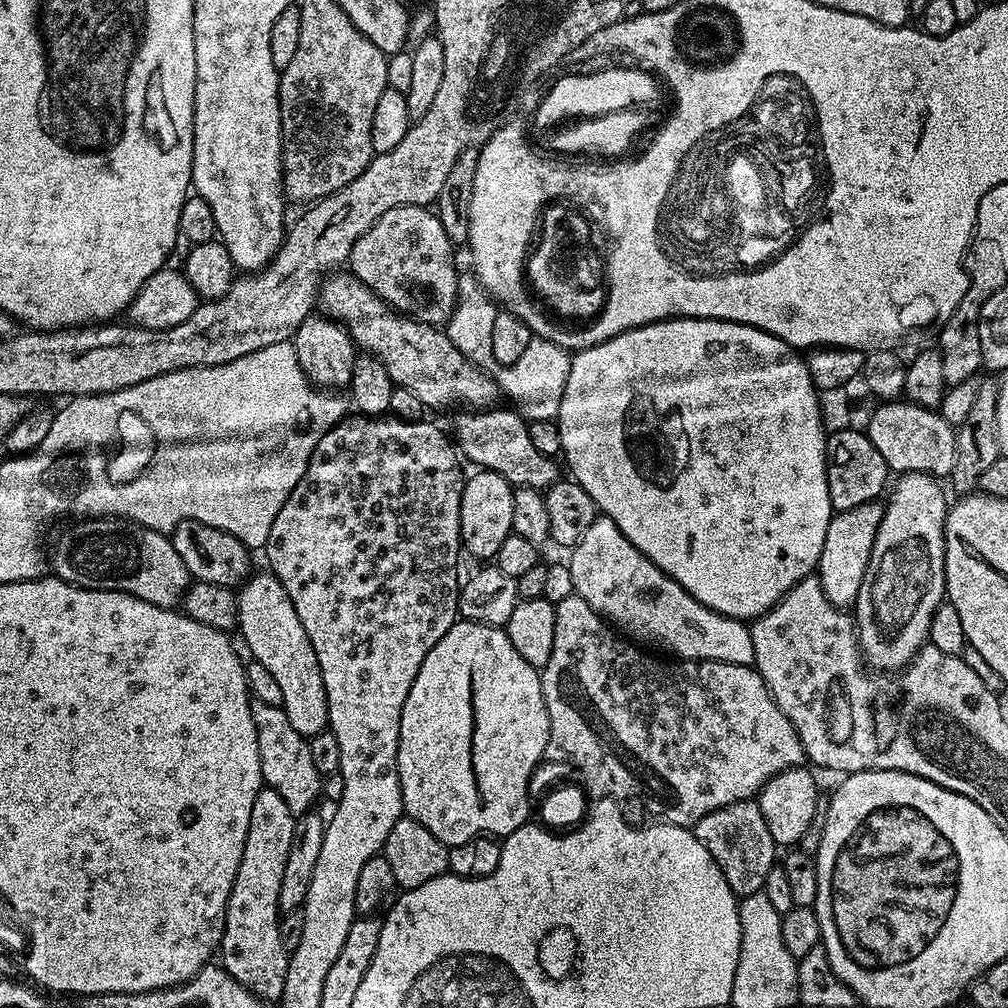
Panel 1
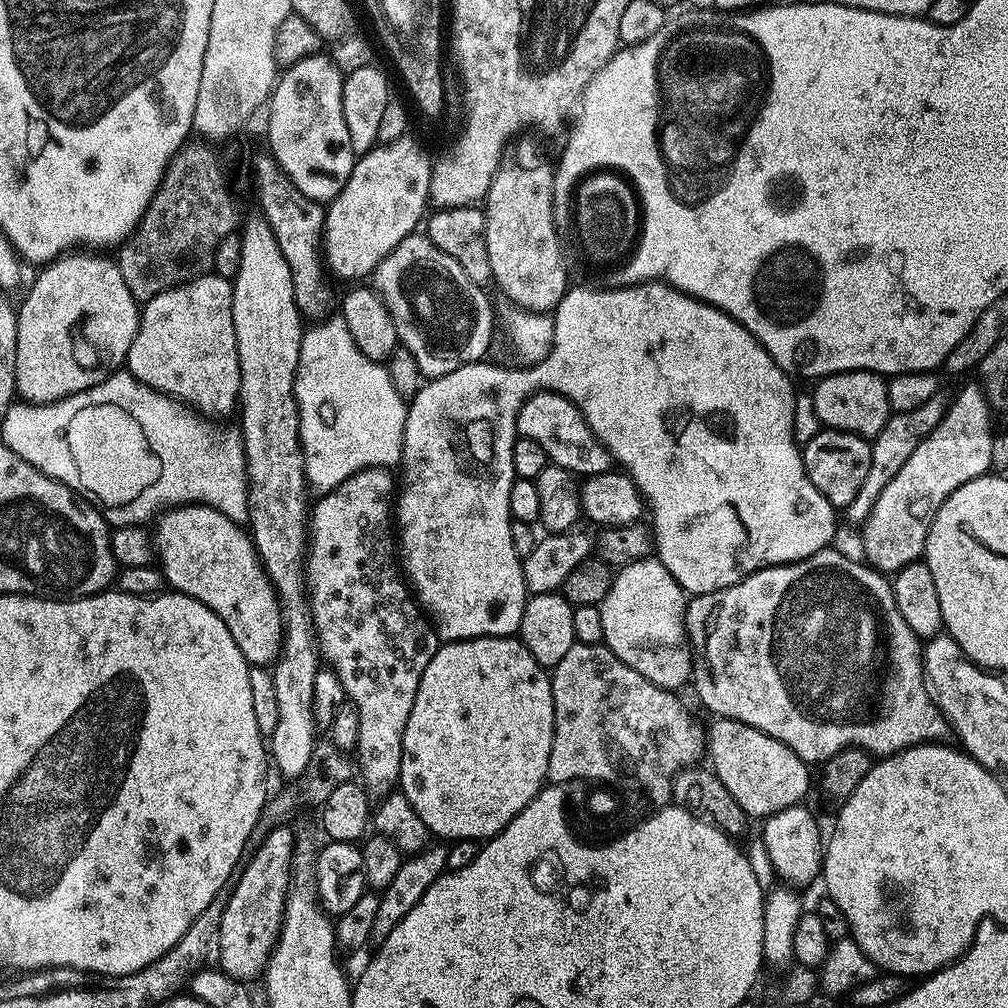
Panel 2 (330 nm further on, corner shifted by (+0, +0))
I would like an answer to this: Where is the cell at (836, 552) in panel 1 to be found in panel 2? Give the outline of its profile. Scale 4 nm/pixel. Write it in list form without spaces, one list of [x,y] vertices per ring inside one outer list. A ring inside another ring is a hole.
[[[979,383],[964,384],[956,392],[956,397],[944,409],[942,422],[914,454],[890,478],[890,486],[882,490],[874,510],[862,526],[864,531],[864,552],[867,563],[884,574],[894,574],[899,568],[917,563],[924,555],[926,534],[930,534],[930,522],[934,514],[958,490],[979,476],[989,475],[992,468],[992,415],[994,409],[988,403],[988,395]]]

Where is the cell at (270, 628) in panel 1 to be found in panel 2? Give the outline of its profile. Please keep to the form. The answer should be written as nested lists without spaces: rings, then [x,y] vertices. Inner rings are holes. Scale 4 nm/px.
[[[205,504],[169,508],[159,513],[155,524],[154,552],[165,581],[175,591],[185,592],[210,606],[210,610],[226,622],[230,638],[238,642],[238,650],[242,650],[249,665],[271,665],[284,644],[284,616],[280,613],[280,599],[263,570],[251,535],[226,518],[226,514]]]

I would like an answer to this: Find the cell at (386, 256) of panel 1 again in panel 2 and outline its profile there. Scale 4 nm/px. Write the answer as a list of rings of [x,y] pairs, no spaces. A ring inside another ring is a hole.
[[[413,234],[398,242],[398,246],[394,246],[394,250],[376,268],[375,280],[375,291],[384,299],[384,305],[394,318],[400,344],[414,354],[418,370],[422,370],[426,378],[445,376],[458,370],[458,366],[479,364],[487,357],[484,355],[492,344],[492,304],[484,293],[487,291],[481,285],[470,282],[462,266],[458,266],[450,254],[442,254],[427,234]]]

